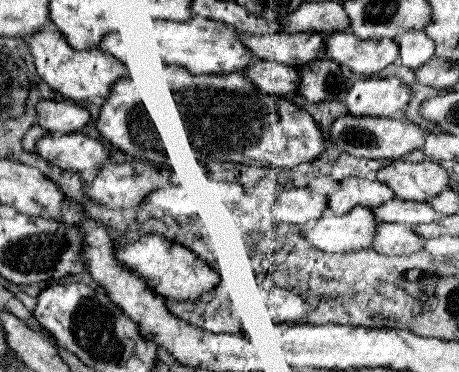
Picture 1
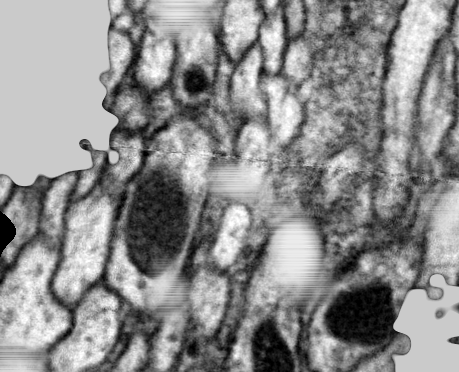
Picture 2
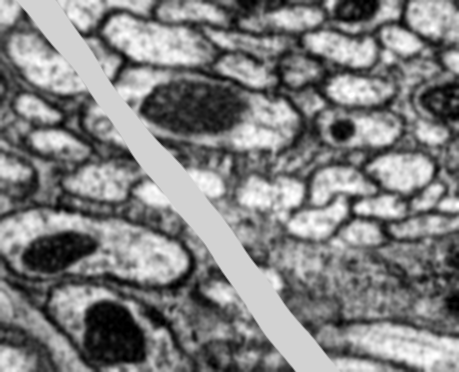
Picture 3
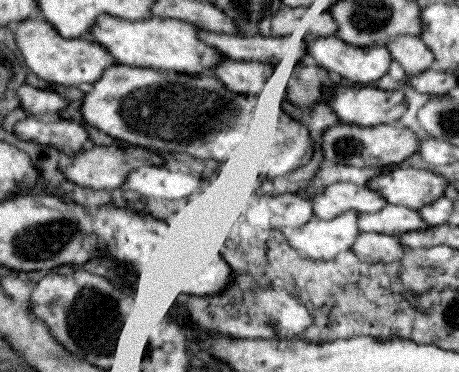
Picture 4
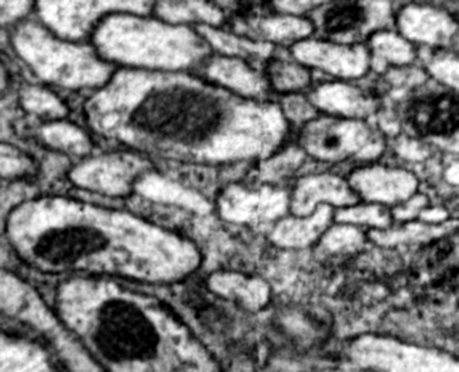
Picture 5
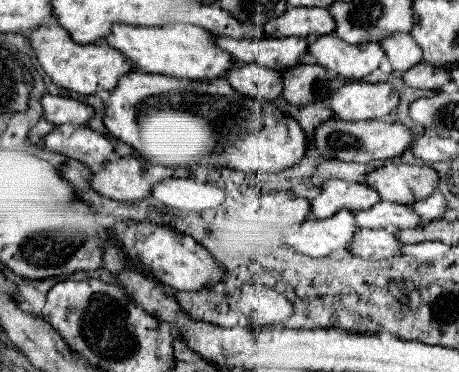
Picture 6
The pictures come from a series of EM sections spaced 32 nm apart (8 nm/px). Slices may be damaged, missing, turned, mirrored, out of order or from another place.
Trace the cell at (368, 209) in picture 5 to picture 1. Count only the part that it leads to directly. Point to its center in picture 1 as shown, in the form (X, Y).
(407, 212)

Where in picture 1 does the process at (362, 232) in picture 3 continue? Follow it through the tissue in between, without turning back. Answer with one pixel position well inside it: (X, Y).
(396, 240)

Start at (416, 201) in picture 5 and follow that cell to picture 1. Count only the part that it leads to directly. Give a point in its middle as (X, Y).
(449, 203)

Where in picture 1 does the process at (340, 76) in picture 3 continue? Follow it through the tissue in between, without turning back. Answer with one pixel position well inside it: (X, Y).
(368, 97)

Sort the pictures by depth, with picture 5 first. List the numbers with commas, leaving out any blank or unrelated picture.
5, 3, 2, 4, 6, 1

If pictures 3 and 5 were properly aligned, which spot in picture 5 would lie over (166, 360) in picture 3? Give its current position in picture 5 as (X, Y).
(178, 356)

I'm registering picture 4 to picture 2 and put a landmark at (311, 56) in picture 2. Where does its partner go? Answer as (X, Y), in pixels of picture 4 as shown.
(378, 259)

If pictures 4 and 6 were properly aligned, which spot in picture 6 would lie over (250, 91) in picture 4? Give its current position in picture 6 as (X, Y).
(257, 95)

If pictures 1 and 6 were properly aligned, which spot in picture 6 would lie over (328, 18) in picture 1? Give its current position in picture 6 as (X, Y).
(317, 23)

